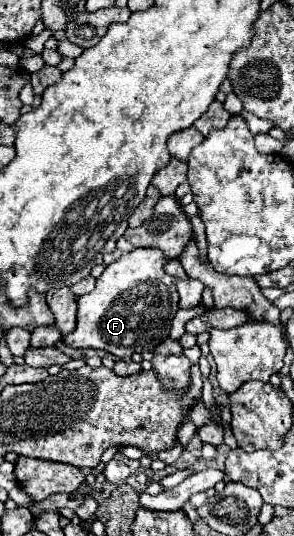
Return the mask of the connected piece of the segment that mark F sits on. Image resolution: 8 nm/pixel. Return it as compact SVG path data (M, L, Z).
M135 249L105 267L91 293L79 297L77 327L71 335L63 335L63 343L77 349L103 349L115 357L131 357L133 353L153 351L169 337L171 321L179 309L175 277L163 271L167 263L159 249Z

